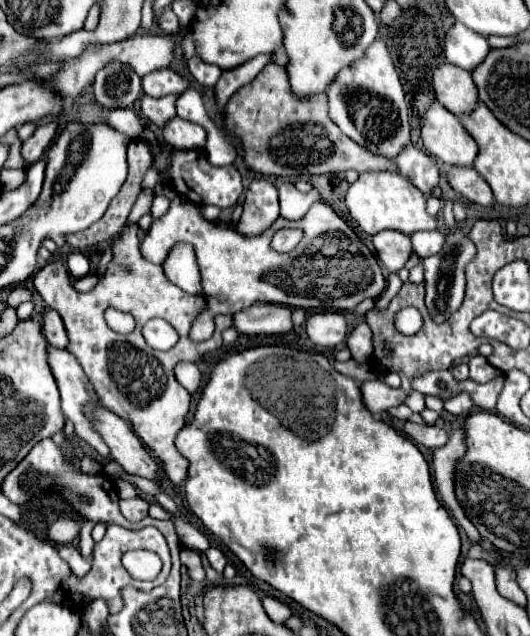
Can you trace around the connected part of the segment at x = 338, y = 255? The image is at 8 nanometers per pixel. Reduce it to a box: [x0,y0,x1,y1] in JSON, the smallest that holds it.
[140,195,386,341]

